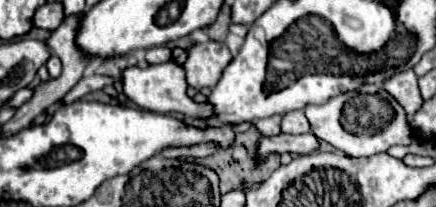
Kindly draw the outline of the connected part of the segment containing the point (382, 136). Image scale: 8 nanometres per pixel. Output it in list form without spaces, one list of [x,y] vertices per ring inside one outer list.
[[[363,84],[355,92],[339,94],[319,106],[307,106],[303,112],[309,120],[311,132],[347,156],[373,156],[395,144],[411,144],[411,138],[417,138],[415,132],[407,128],[407,114],[399,102],[385,94],[377,84]]]

